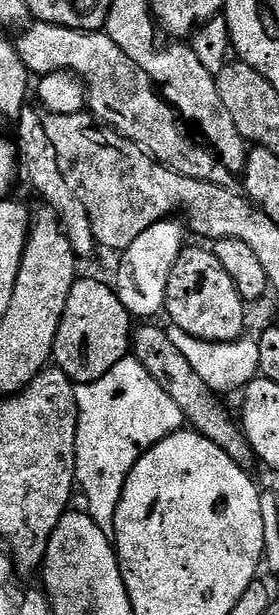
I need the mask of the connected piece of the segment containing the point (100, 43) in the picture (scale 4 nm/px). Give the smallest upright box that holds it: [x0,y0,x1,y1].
[17,23,236,189]

